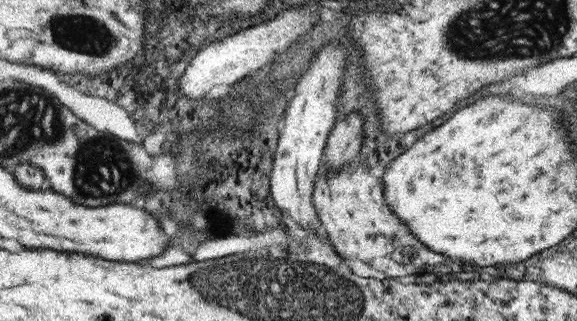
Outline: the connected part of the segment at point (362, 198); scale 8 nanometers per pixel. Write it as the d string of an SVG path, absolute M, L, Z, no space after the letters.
M365 164L355 168L345 165L339 172L325 172L318 168L312 187L312 206L327 231L331 246L344 258L361 260L394 278L421 274L441 264L445 256L429 252L411 236L409 228L403 226L383 202L384 190L380 179L368 172Z

